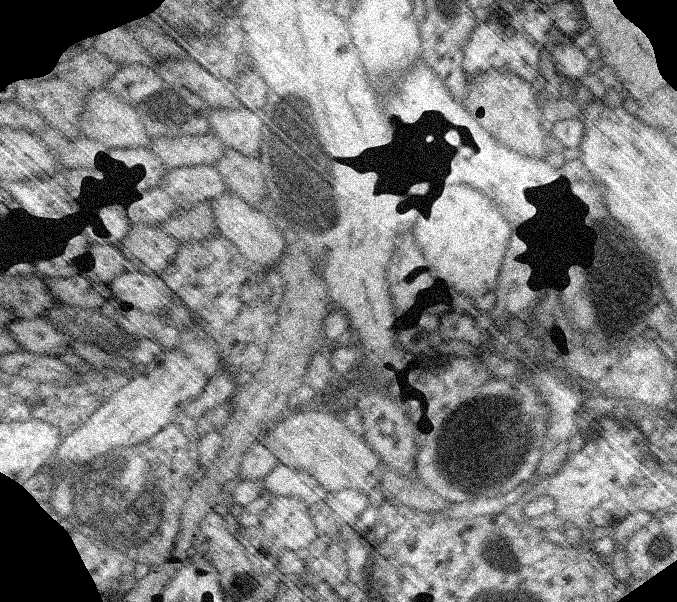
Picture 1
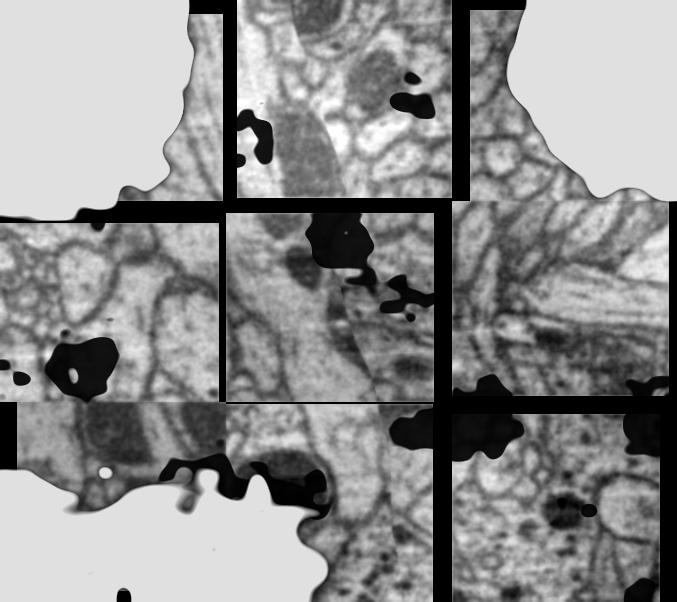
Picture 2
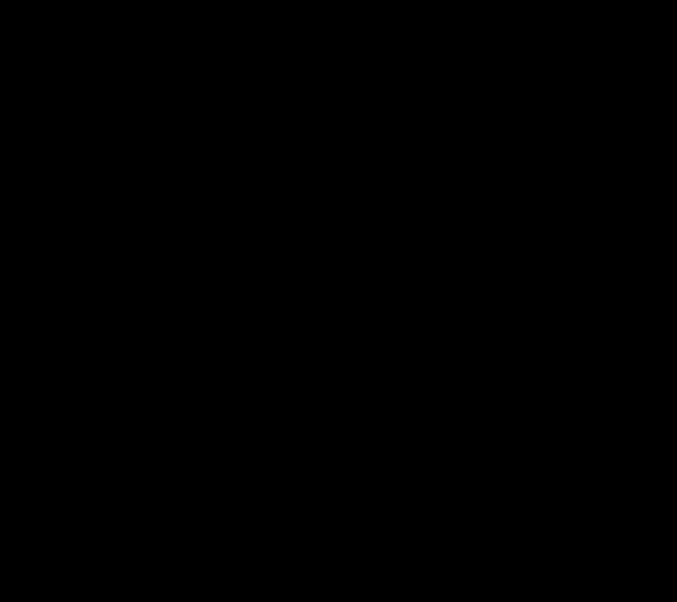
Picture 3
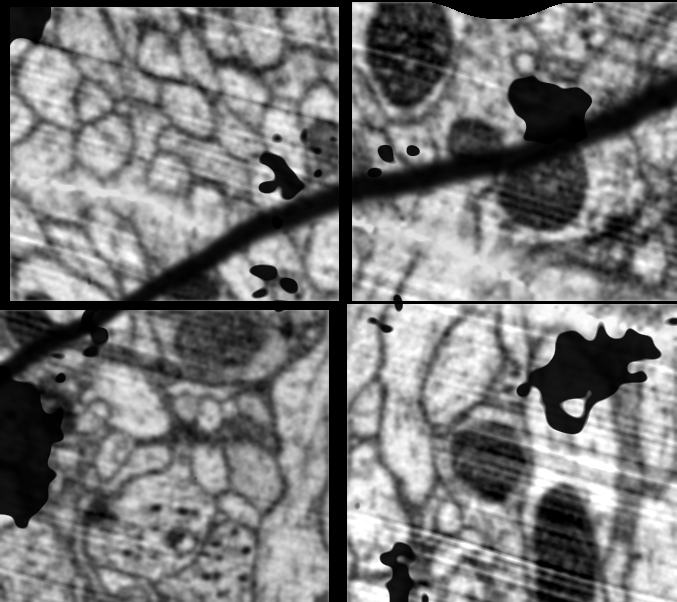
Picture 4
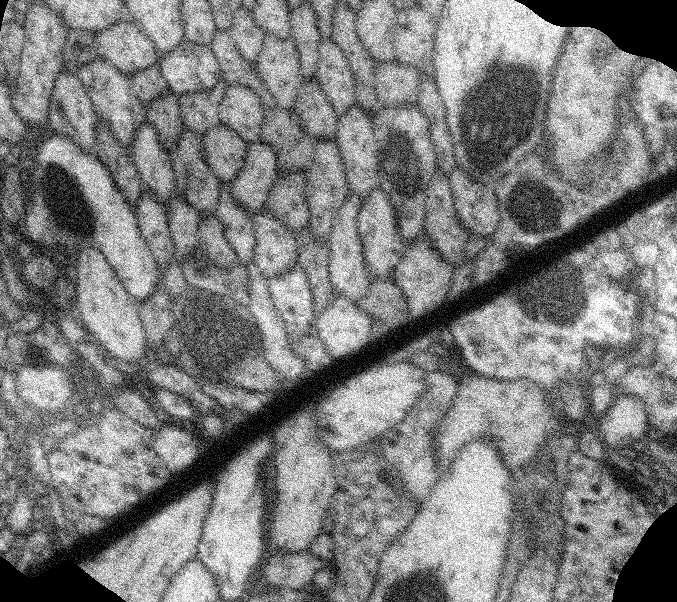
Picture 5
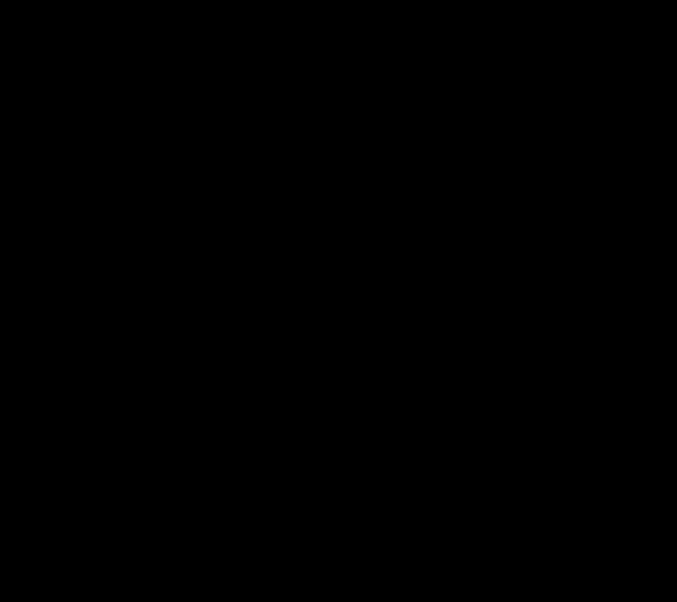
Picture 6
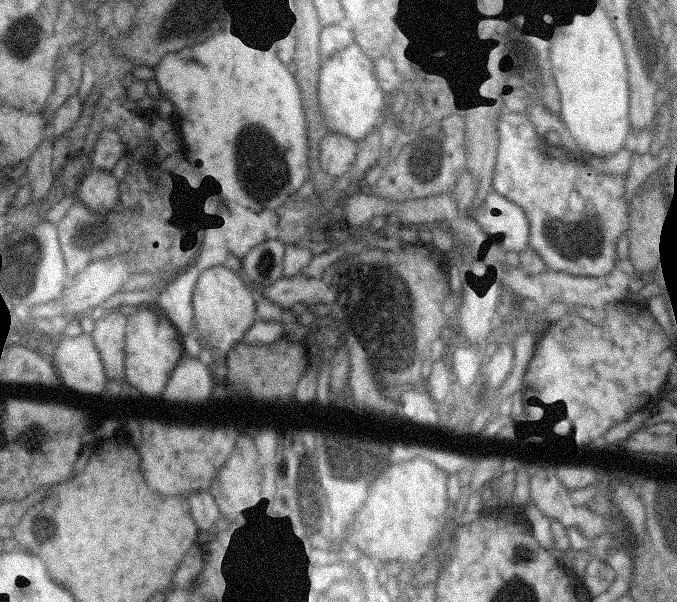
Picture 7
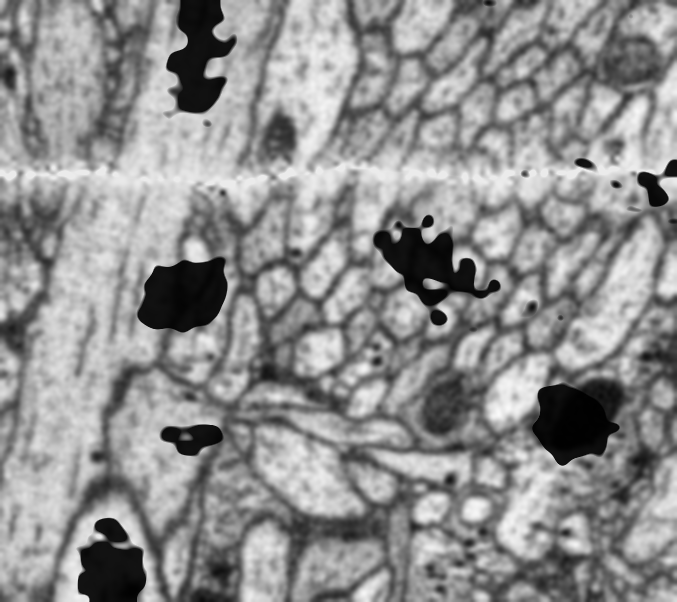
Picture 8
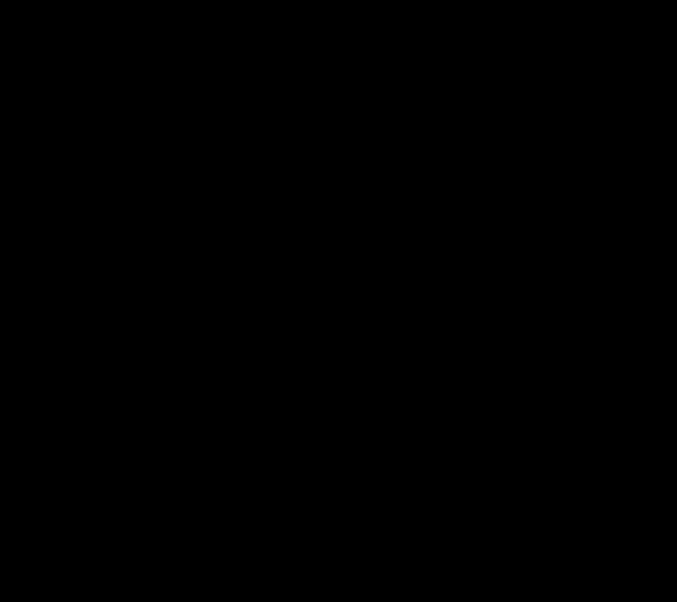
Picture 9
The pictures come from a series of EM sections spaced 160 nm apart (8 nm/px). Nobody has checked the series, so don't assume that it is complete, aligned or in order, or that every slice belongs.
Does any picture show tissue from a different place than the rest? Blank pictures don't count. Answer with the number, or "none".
7

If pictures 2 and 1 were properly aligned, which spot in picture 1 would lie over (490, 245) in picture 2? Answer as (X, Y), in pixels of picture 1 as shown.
(170, 336)

